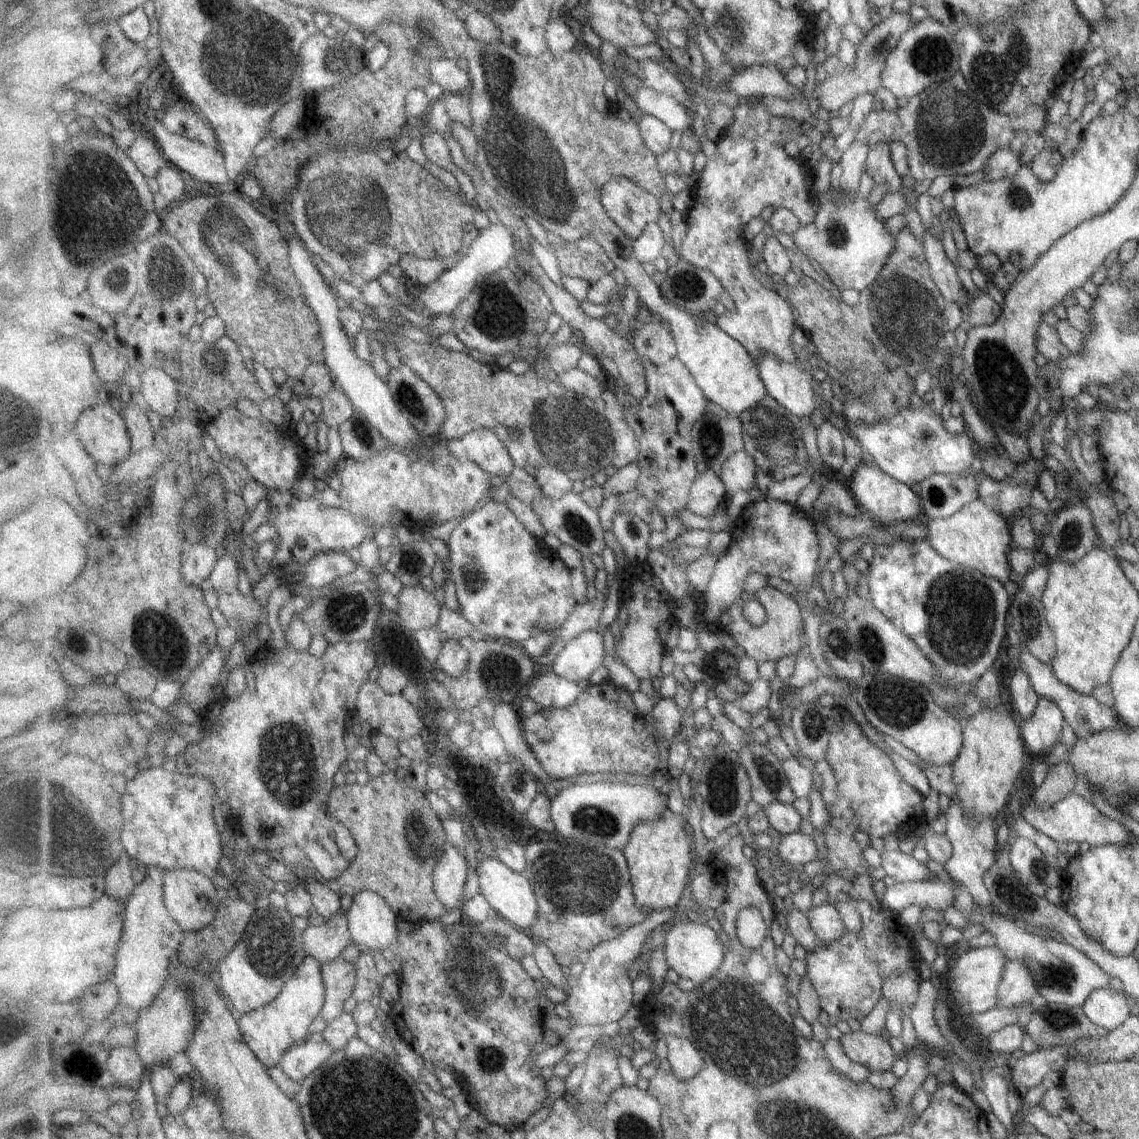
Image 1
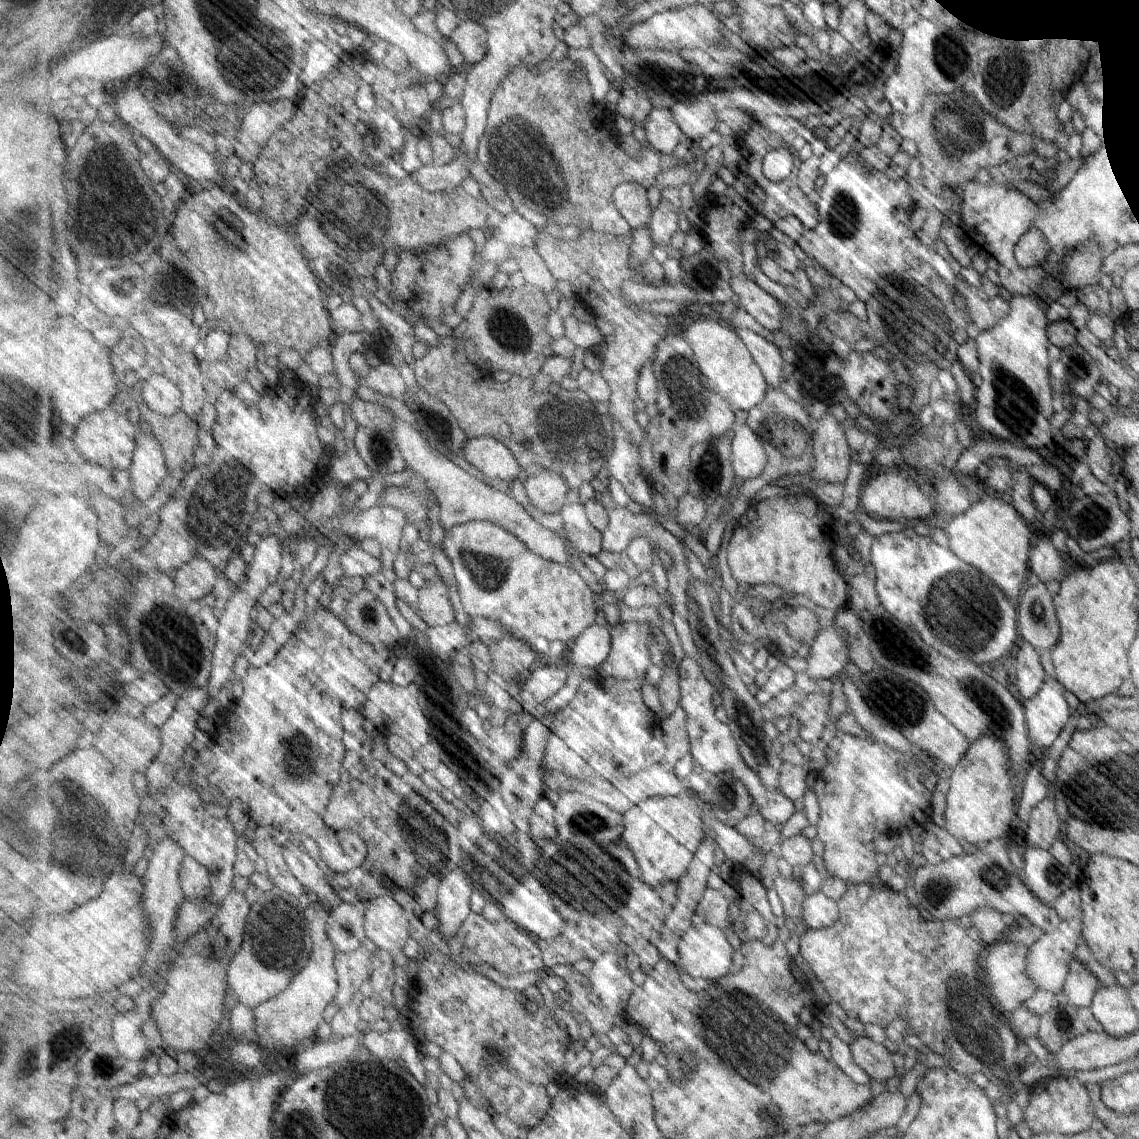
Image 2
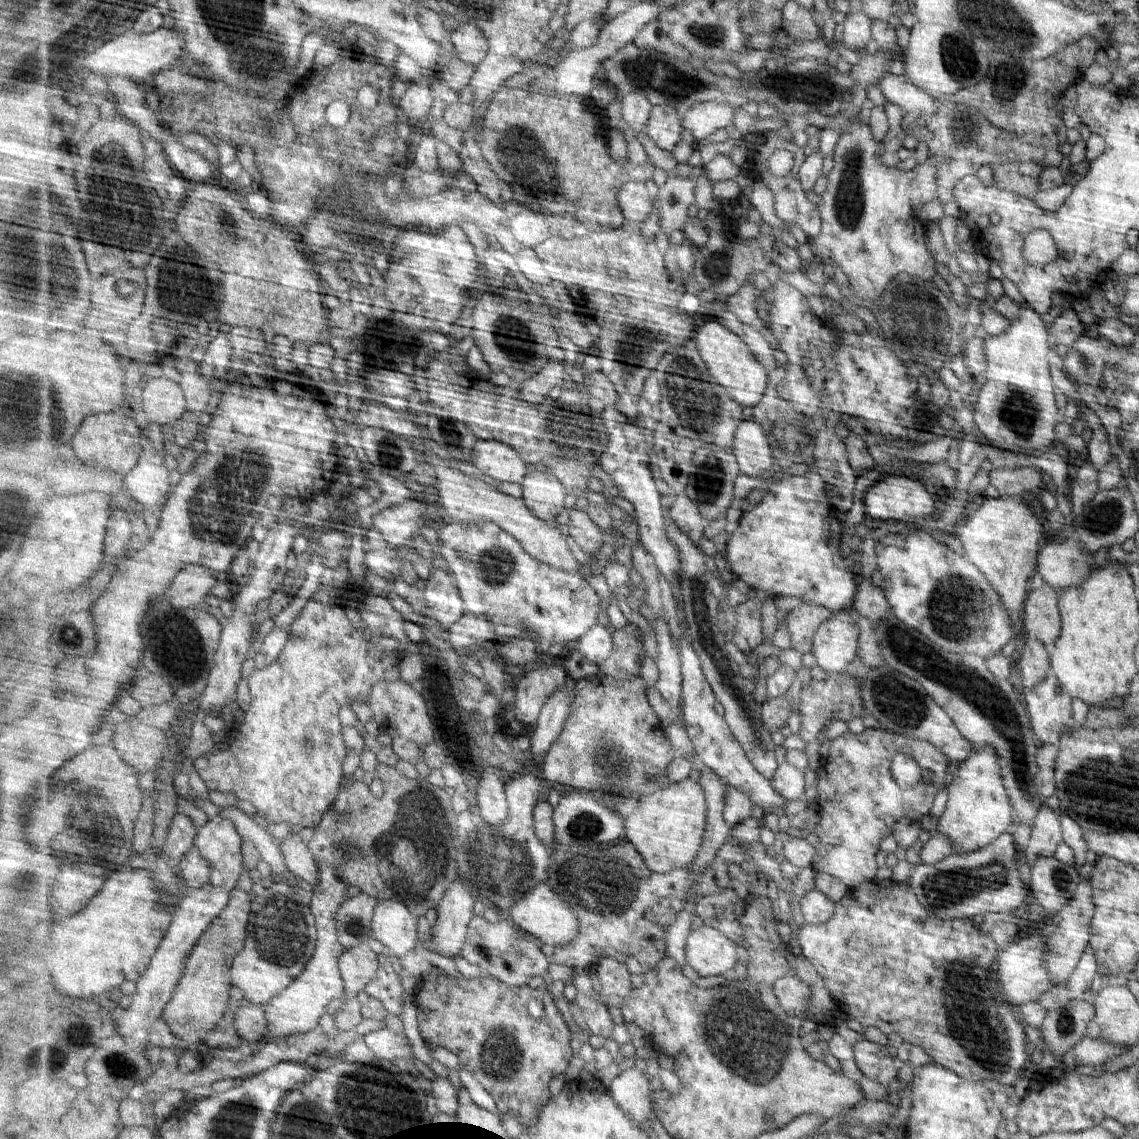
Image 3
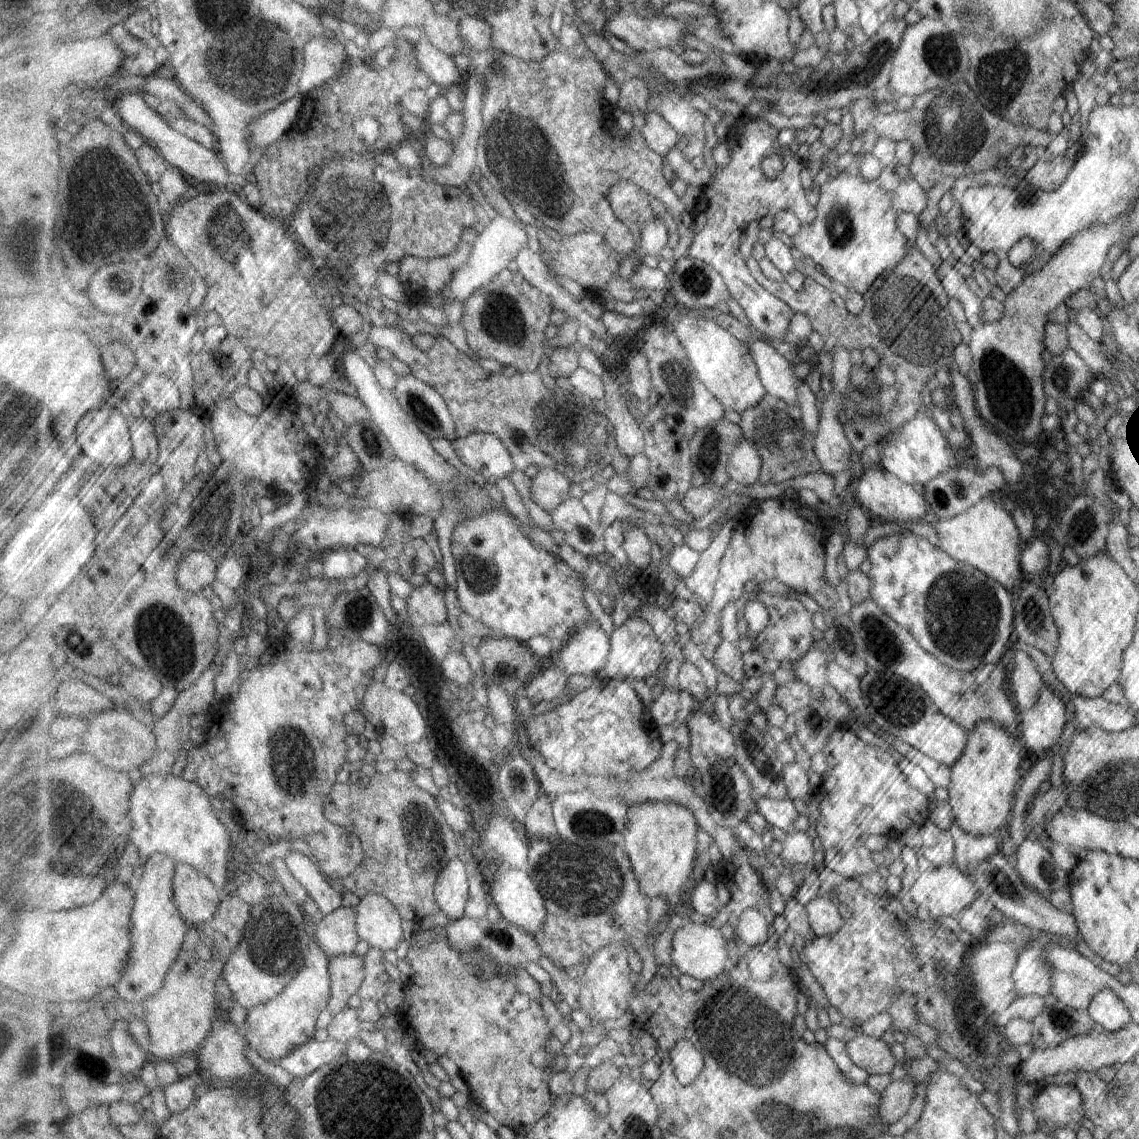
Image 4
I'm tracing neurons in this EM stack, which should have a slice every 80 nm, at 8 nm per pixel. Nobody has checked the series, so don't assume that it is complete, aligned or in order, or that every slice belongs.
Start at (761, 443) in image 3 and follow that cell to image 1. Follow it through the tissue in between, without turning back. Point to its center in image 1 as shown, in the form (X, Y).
(740, 472)

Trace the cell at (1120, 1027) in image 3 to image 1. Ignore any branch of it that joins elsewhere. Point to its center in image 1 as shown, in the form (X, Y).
(1107, 1008)

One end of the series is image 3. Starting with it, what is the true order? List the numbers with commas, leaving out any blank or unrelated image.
3, 2, 4, 1

